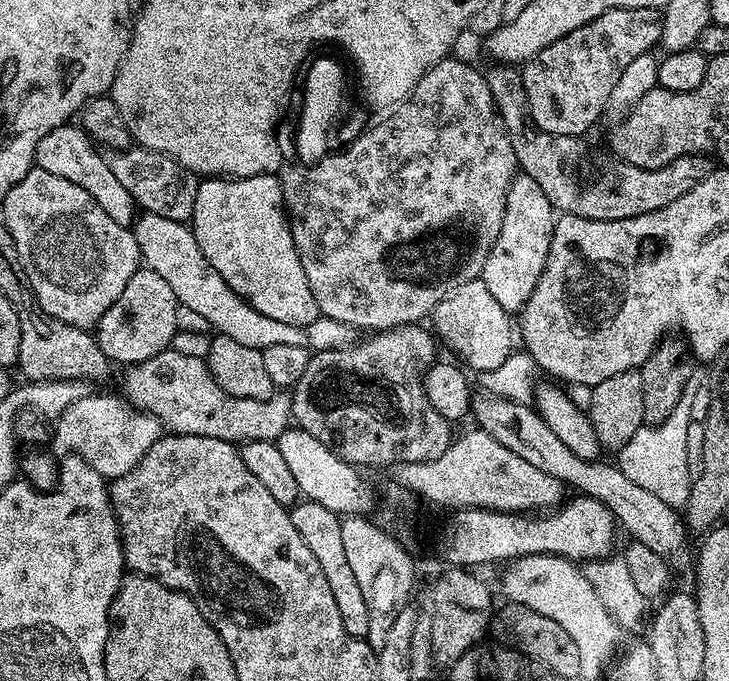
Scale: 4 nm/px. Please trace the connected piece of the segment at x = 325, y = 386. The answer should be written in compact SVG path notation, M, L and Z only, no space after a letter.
M420 324L385 328L345 348L331 348L309 355L302 378L291 389L292 420L295 427L312 434L328 445L348 464L409 464L437 460L454 439L450 422L430 406L426 398L424 374L437 363L438 340Z

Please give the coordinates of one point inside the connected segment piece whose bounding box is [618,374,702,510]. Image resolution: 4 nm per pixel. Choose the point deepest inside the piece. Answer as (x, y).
(657, 457)

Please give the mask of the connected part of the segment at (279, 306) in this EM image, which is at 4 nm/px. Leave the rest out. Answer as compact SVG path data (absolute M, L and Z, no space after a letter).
M279 175L251 176L241 180L201 179L196 186L190 227L194 238L198 238L198 246L202 246L202 254L206 254L206 262L210 262L210 266L226 278L226 286L230 286L230 290L234 290L234 294L241 296L247 304L254 306L258 314L266 314L266 318L276 318L278 322L290 322L290 326L299 328L314 322L320 315L314 294L310 294L310 282L306 282L306 270L302 270L302 262L296 253Z

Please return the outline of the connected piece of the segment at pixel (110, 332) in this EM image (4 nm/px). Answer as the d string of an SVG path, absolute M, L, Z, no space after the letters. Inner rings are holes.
M140 267L130 276L126 282L126 289L118 296L117 302L106 310L96 327L96 337L100 349L109 361L113 363L120 362L123 366L140 364L142 361L148 361L155 354L167 351L171 347L173 337L179 329L180 307L174 290L171 289L167 281L149 268Z

